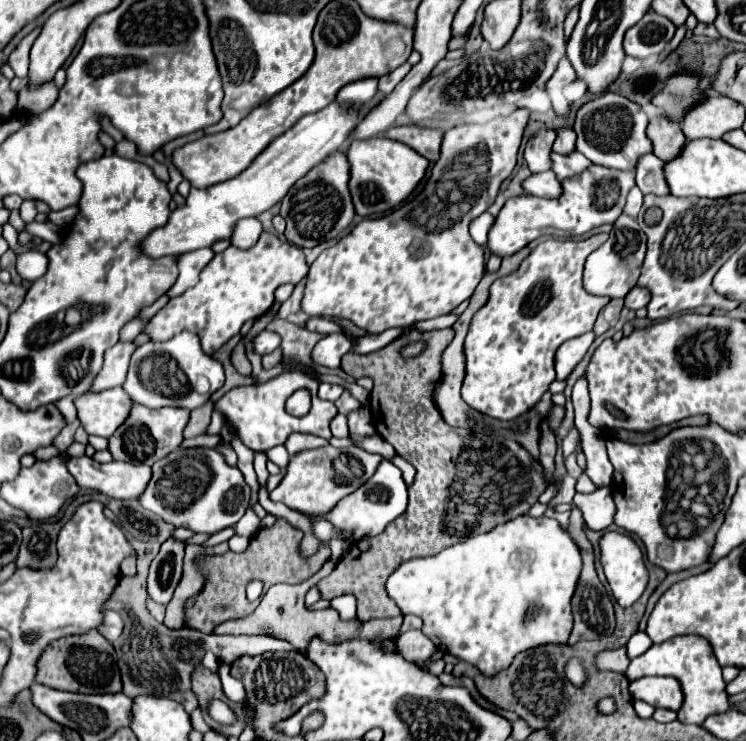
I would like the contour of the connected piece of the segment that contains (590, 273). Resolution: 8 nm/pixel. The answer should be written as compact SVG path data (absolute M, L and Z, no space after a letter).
M621 214L613 224L613 230L609 232L607 242L589 254L585 262L585 270L583 270L583 288L589 294L597 294L597 296L625 298L627 292L637 284L639 270L641 270L645 250L647 250L645 244L647 244L647 238L643 230L639 228L637 220L627 214Z

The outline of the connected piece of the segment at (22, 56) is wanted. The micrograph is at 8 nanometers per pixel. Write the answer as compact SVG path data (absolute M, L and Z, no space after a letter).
M35 28L33 32L29 32L29 34L17 44L17 48L11 52L9 64L11 64L11 68L13 68L13 72L15 72L17 76L27 76L27 70L29 70L29 50L31 50L35 38L39 36L39 32L41 32L41 28Z

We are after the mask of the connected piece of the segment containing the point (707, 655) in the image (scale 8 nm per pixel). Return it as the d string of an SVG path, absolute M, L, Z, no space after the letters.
M675 636L663 644L653 644L641 658L631 660L625 676L629 680L639 680L643 676L673 676L683 688L683 706L677 710L677 718L683 724L703 724L711 714L721 714L729 710L729 698L725 692L725 682L721 678L721 666L717 664L711 644L701 636Z

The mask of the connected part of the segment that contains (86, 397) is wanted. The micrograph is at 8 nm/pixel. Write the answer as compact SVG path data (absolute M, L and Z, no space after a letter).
M123 388L87 392L75 398L77 418L87 434L109 438L129 416L131 398Z

